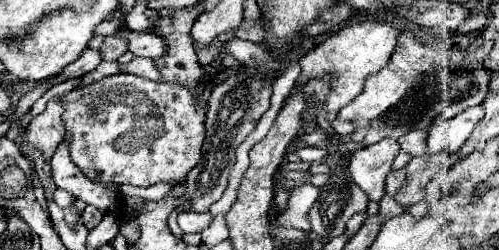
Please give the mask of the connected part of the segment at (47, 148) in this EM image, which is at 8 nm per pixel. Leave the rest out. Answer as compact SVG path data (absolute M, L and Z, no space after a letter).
M59 96L57 98L51 98L47 102L47 108L45 112L33 116L31 124L27 126L27 136L25 136L25 142L19 144L19 150L23 154L29 154L33 148L35 150L41 150L43 152L43 160L47 162L43 166L43 170L47 172L49 178L45 178L45 196L53 196L53 192L57 190L55 182L53 182L53 176L51 176L51 156L55 154L59 142L63 140L65 136L65 126L63 126L63 106L61 106L61 100Z

